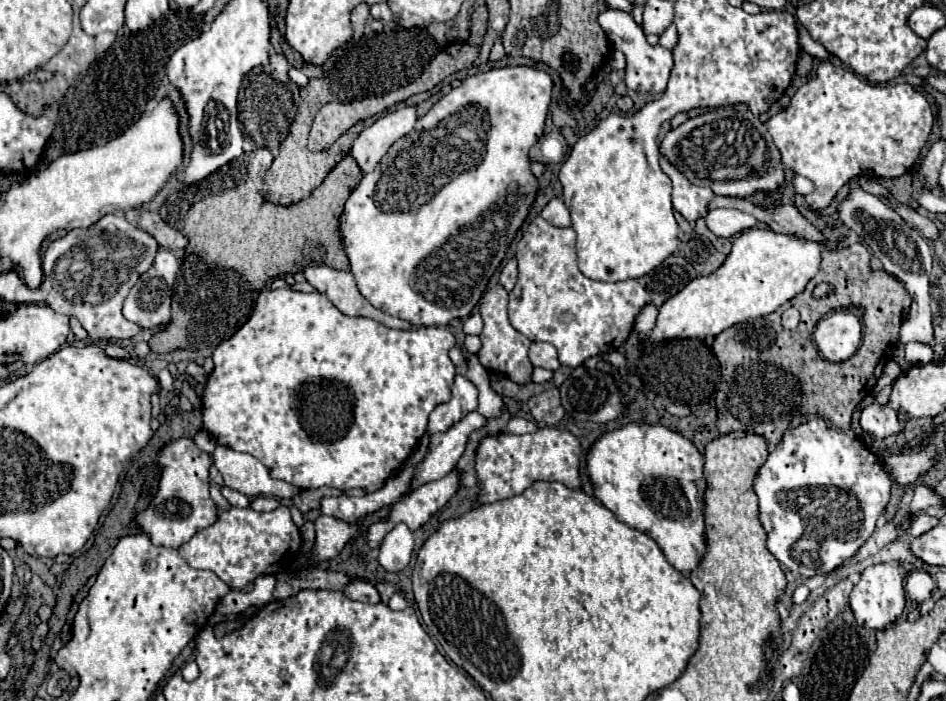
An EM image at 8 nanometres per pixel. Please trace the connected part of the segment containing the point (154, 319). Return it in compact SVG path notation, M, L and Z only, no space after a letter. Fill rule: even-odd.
M159 251L153 267L145 275L141 275L135 287L129 291L125 305L123 305L123 315L129 321L137 323L141 329L153 329L153 327L167 325L171 321L171 291L173 291L177 271L179 271L177 257L171 251Z

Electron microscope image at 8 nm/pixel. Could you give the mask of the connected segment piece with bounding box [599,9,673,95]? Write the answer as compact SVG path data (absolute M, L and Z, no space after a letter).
M605 11L599 15L599 25L603 27L603 31L607 33L609 41L613 41L613 47L617 51L623 51L627 57L627 69L625 69L625 83L629 89L635 91L643 91L649 95L659 95L665 91L667 81L669 81L669 73L673 67L673 57L671 51L661 47L661 45L651 45L645 39L643 29L633 21L633 17L625 11Z

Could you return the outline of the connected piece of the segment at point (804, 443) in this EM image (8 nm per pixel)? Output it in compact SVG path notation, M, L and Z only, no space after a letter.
M813 417L785 433L783 441L769 453L769 459L759 469L753 487L759 497L759 519L767 531L767 549L783 567L801 577L827 575L851 559L871 537L891 495L891 479L881 459L867 451L861 441L827 427L821 417Z

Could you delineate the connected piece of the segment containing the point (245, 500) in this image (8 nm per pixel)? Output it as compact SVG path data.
M227 485L221 487L221 493L223 493L223 497L225 497L231 505L235 505L235 507L249 507L249 497L247 497L247 495L243 495L243 493L227 487Z

